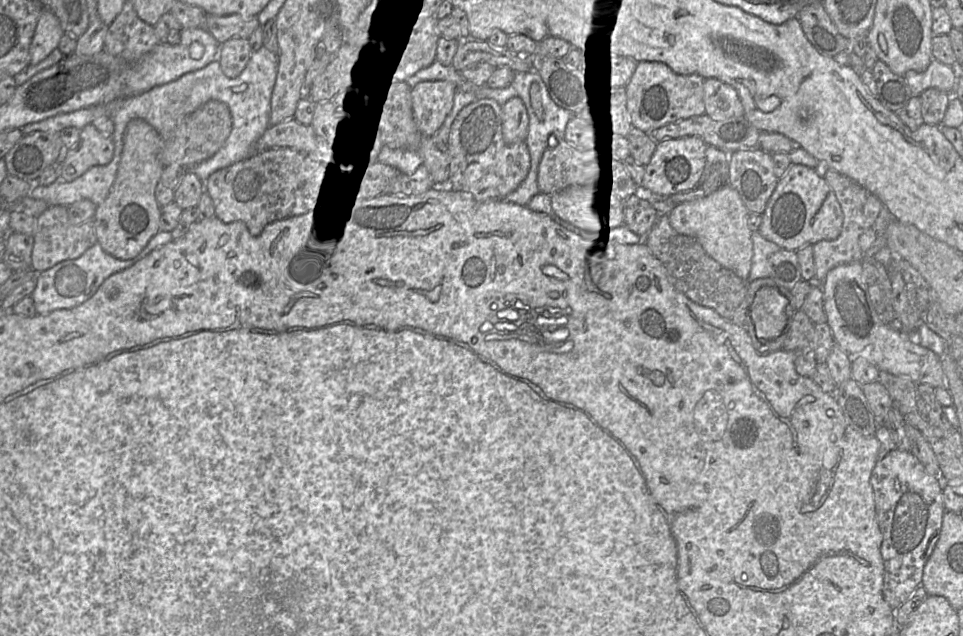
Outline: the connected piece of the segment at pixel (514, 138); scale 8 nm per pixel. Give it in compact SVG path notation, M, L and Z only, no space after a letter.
M513 97L502 105L502 133L508 144L525 141L529 126L529 116L524 102Z

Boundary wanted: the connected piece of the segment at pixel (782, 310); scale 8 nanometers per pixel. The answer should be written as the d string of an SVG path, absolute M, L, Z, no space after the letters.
M763 286L757 291L750 310L758 338L774 340L782 334L788 302L778 287Z

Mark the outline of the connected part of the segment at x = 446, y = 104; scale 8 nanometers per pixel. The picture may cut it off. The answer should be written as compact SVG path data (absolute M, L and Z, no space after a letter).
M424 81L411 90L414 121L423 136L435 134L449 115L456 87L448 81Z

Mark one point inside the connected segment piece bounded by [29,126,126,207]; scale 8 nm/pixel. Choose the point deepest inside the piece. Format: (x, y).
(95, 185)

